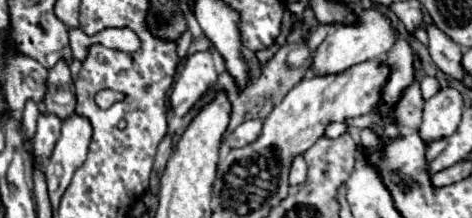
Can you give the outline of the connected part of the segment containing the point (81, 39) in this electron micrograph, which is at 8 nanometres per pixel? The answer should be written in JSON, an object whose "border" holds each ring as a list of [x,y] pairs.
{"border":[[[69,29],[69,39],[71,39],[73,57],[79,61],[85,61],[87,49],[91,47],[91,37],[85,35],[81,29]]]}

